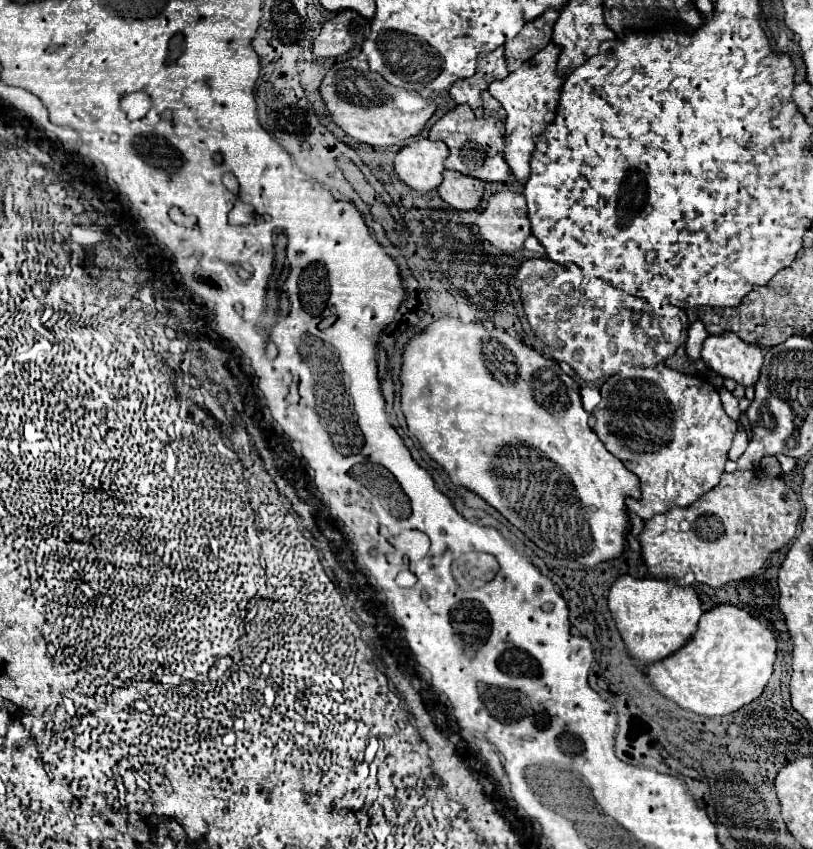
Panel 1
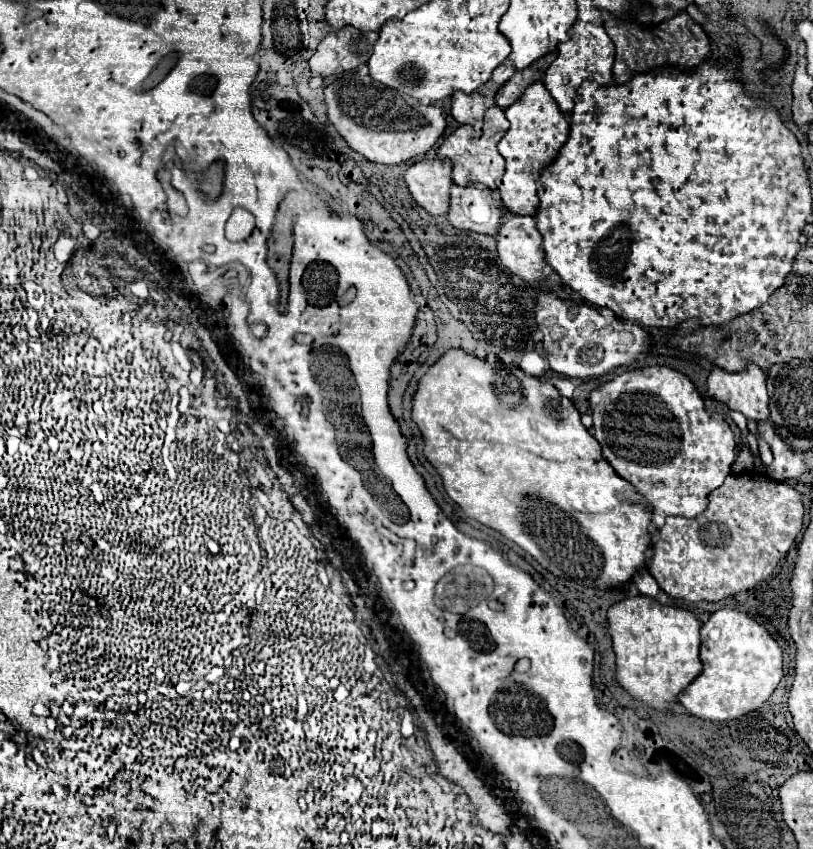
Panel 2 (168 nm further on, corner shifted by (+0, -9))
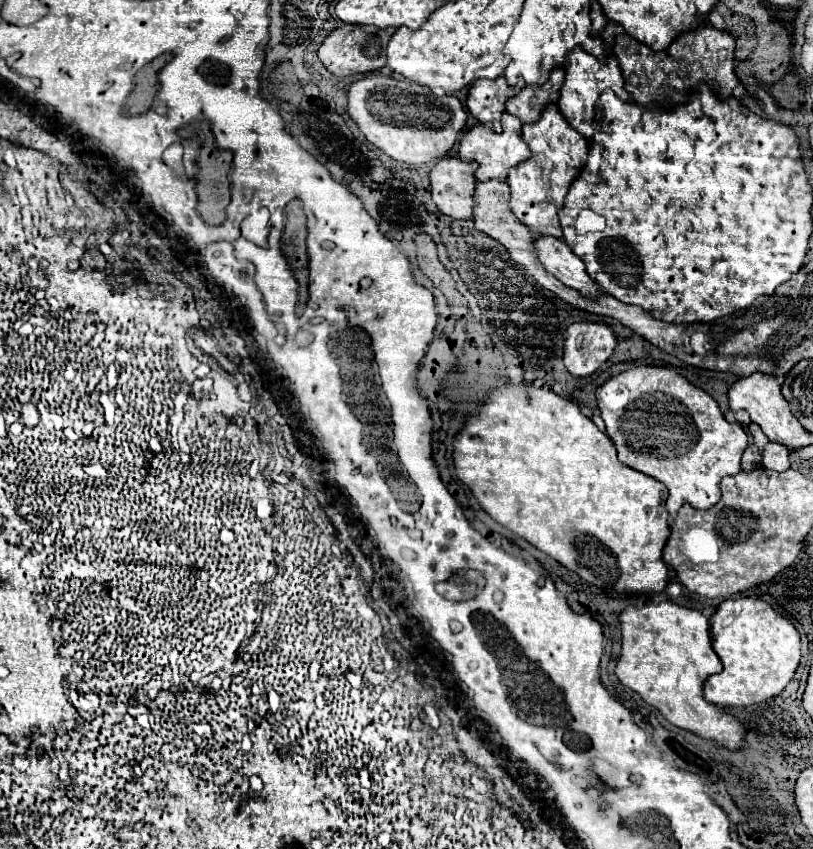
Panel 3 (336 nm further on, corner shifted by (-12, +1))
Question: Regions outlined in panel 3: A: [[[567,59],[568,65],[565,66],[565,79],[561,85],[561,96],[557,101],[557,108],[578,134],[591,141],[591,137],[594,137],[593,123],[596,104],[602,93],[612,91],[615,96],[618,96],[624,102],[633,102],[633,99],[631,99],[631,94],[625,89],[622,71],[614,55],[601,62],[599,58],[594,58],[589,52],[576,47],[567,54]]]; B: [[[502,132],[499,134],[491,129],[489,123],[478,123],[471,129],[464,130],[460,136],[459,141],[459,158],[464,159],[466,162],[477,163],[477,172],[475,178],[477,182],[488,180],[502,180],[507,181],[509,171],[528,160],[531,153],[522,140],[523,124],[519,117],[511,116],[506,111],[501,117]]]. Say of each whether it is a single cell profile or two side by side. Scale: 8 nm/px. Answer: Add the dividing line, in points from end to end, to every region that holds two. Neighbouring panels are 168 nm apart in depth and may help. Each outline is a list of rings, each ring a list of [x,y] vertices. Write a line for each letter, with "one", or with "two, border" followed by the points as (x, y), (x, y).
A: one
B: one

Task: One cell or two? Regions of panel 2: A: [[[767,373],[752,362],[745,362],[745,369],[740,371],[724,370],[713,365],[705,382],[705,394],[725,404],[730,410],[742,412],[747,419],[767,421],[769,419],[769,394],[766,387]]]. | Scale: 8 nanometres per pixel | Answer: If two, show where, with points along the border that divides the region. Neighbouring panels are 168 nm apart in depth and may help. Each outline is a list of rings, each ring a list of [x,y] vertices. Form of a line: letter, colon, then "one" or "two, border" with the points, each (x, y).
A: one

